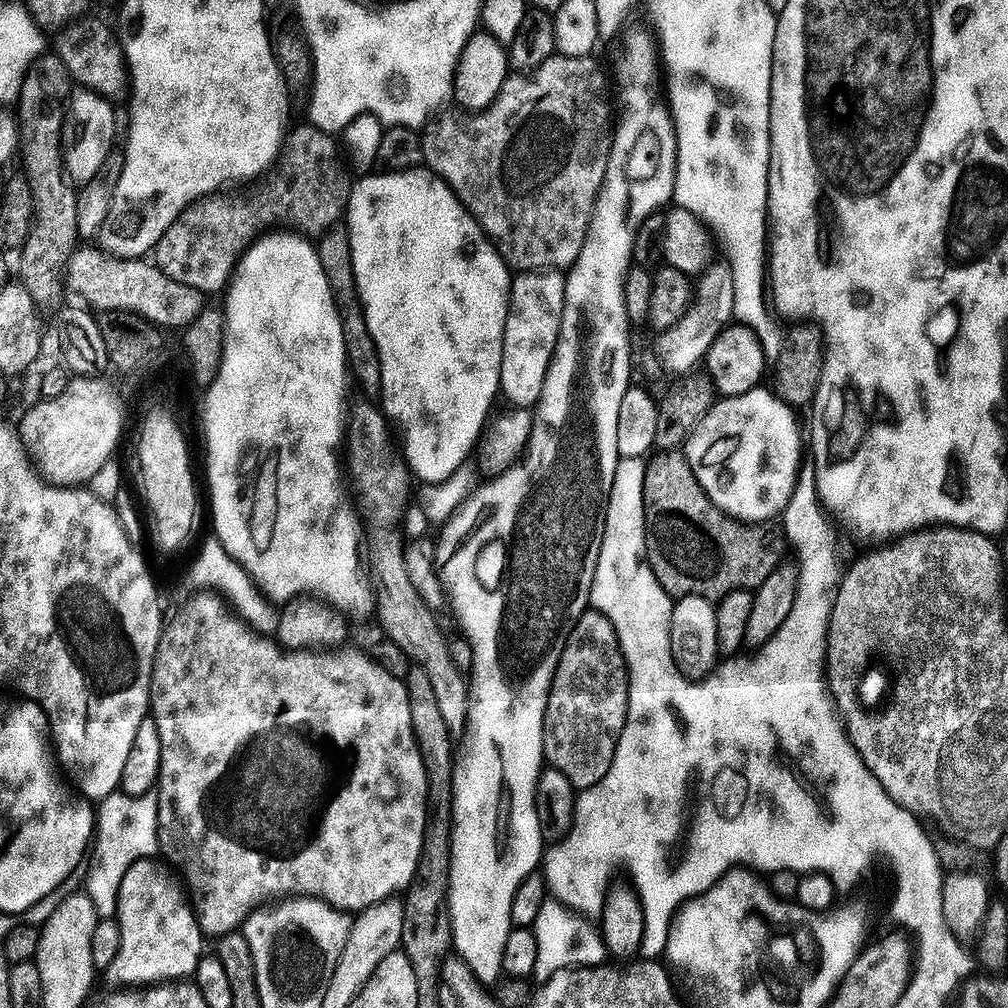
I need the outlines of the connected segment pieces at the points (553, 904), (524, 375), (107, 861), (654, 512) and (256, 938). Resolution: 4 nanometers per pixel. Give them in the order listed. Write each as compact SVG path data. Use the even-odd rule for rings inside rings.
M548 898L541 906L541 910L537 917L537 920L532 925L532 931L537 938L538 946L538 958L536 958L536 966L533 972L533 979L537 980L537 985L543 986L548 984L549 980L560 972L564 972L570 968L598 968L603 967L609 959L608 948L604 942L599 929L591 921L588 921L585 917L578 914L573 914L571 909L561 904L559 900L555 898Z
M556 270L520 272L512 281L512 301L508 303L502 346L500 391L513 409L531 409L540 400L562 330L566 286L565 277Z
M115 792L107 797L98 808L97 829L94 843L86 866L86 892L98 910L99 917L112 918L118 913L119 890L125 875L139 860L149 859L158 846L160 808L152 796L138 798L130 794Z
M667 451L657 455L656 460L649 461L647 468L645 469L644 478L644 503L646 509L646 545L647 545L647 561L652 567L655 575L659 580L659 584L663 586L665 591L673 599L680 599L686 596L702 596L707 598L712 603L719 603L729 593L736 590L757 590L766 580L768 576L776 570L779 565L785 559L784 548L786 549L786 540L783 535L780 535L770 531L765 525L746 525L741 524L737 520L733 520L731 517L727 516L726 513L717 508L716 505L709 499L705 494L704 488L701 487L700 483L697 481L696 474L692 467L688 464L687 457L681 451Z
M295 897L285 902L288 903L276 910L281 920L274 920L268 906L257 907L245 920L242 931L251 948L255 972L259 972L260 962L264 961L272 988L280 995L280 1000L289 1001L291 1005L310 1002L323 1005L329 979L335 973L349 940L353 917L316 897ZM282 933L308 938L312 946L307 947L292 938L279 938Z

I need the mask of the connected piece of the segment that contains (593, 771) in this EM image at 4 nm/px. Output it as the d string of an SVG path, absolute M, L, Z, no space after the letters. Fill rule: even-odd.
M588 610L574 626L558 662L549 691L544 724L544 758L555 771L566 774L573 789L592 788L610 770L620 735L627 726L629 673L615 627L603 613Z

